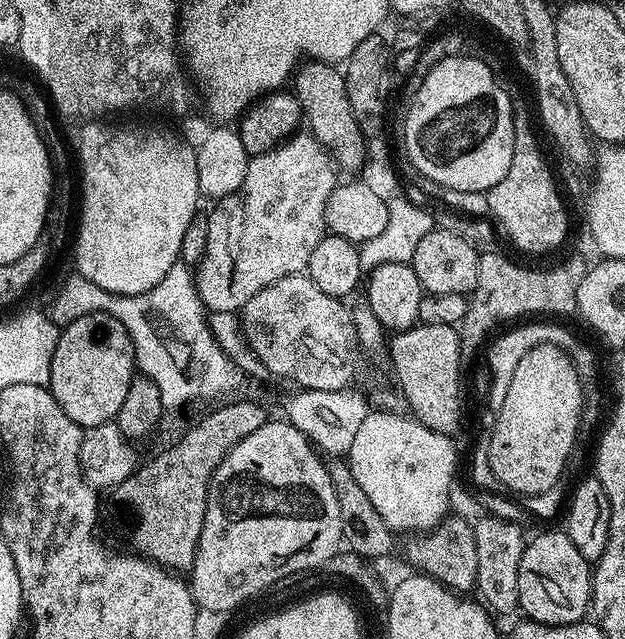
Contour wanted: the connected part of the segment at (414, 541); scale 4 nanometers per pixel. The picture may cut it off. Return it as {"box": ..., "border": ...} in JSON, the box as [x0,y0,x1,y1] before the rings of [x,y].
{"box":[403,514,479,594],"border":[[[450,514],[428,532],[410,535],[406,540],[409,541],[405,544],[403,556],[410,569],[427,575],[432,580],[438,580],[458,594],[469,594],[476,589],[479,561],[475,559],[475,534],[470,521]]]}

